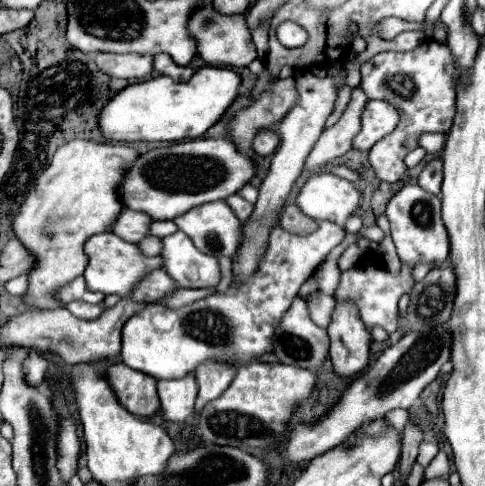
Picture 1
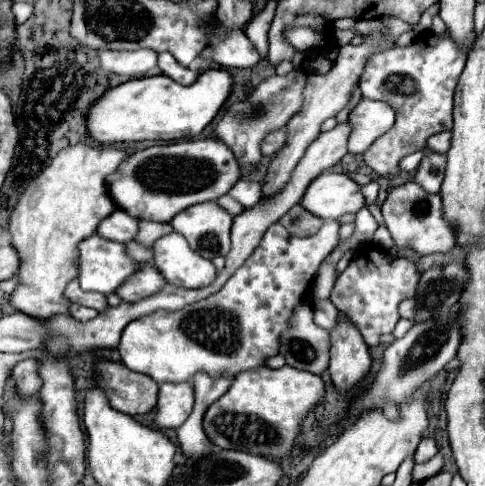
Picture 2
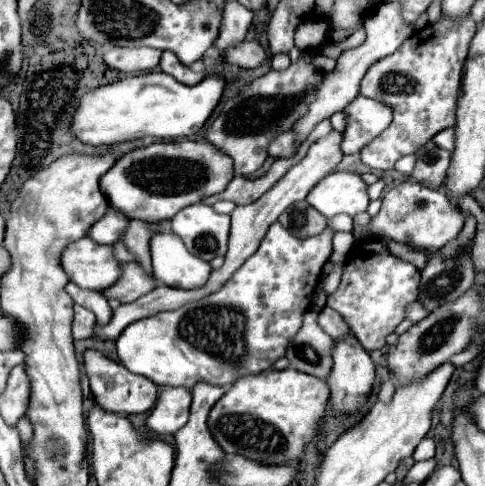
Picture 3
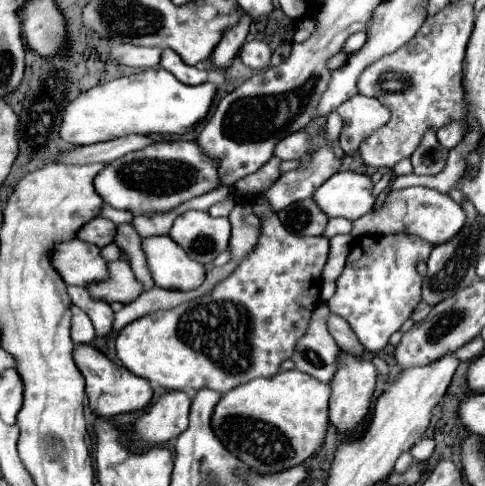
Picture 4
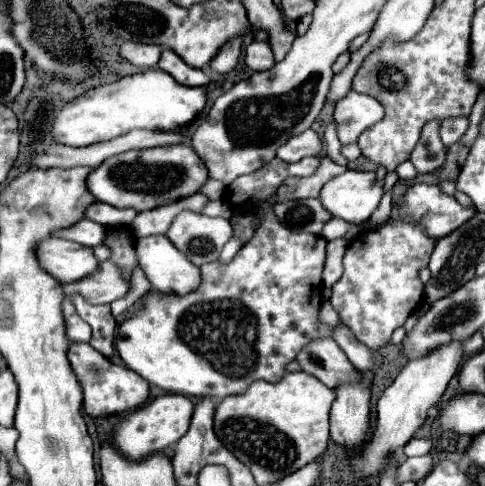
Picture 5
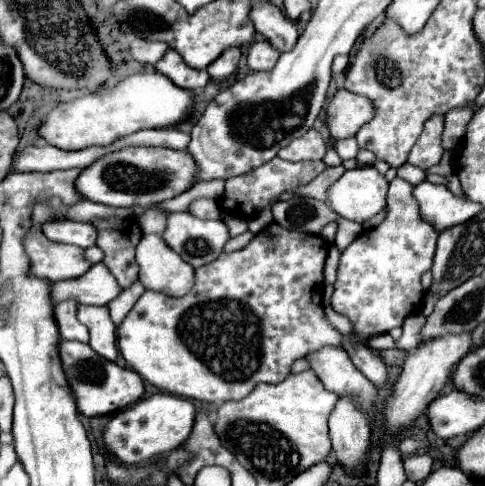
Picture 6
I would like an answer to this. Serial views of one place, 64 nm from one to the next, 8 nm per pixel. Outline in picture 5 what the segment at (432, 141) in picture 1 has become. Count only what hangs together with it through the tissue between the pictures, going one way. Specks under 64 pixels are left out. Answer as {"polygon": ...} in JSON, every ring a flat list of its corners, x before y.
{"polygon":[[450,118,450,120,444,120,440,124,440,138,442,138,442,144,448,148,452,146,454,142,458,142,464,132,468,128,468,118]]}

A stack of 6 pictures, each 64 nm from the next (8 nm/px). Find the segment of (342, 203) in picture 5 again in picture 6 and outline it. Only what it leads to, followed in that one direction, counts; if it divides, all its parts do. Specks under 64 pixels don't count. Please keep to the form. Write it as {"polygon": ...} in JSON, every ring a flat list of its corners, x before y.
{"polygon":[[374,166,354,168,328,188,328,206,340,218,362,224,386,206,386,192,388,182]]}

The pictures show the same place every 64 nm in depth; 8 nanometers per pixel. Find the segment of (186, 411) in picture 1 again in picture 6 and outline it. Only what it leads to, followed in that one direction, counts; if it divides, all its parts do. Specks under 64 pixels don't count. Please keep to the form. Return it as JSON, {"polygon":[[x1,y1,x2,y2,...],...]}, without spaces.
{"polygon":[[158,392,150,398,138,400,134,406,110,418,110,422,104,428,106,450,122,464,138,464,142,460,152,458,154,454,178,448,188,438,194,418,196,418,196,406,192,404,192,400]]}

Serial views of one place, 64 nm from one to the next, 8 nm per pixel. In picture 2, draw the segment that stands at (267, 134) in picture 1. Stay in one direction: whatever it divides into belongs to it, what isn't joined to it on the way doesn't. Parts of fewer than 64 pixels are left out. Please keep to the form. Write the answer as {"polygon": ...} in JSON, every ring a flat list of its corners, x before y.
{"polygon":[[284,130,270,132,270,134,262,140,260,150,262,150,264,156,274,156,274,154,284,146,284,142,286,142,286,134,284,134]]}

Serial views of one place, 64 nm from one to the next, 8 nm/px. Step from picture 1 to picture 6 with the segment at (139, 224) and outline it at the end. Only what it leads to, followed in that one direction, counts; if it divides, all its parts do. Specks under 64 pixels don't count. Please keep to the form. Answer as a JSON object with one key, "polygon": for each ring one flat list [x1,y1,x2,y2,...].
{"polygon":[[50,222,42,226,44,236,54,242,76,244,80,248,90,248,96,244,96,228,90,222]]}

